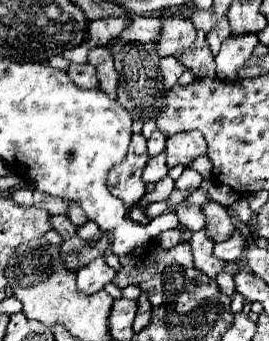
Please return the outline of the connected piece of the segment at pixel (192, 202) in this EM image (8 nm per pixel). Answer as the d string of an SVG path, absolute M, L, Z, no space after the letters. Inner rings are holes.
M195 191L191 193L191 197L187 197L187 201L183 201L183 205L179 205L179 209L175 209L175 215L179 217L179 223L185 225L191 231L199 231L205 227L205 215L201 213L201 205L209 201L205 197L203 191Z

